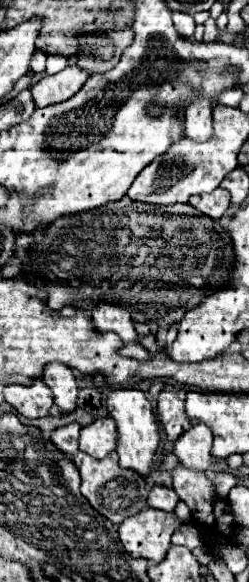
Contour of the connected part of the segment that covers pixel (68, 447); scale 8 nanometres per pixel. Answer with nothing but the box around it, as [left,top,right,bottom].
[51,422,81,458]

